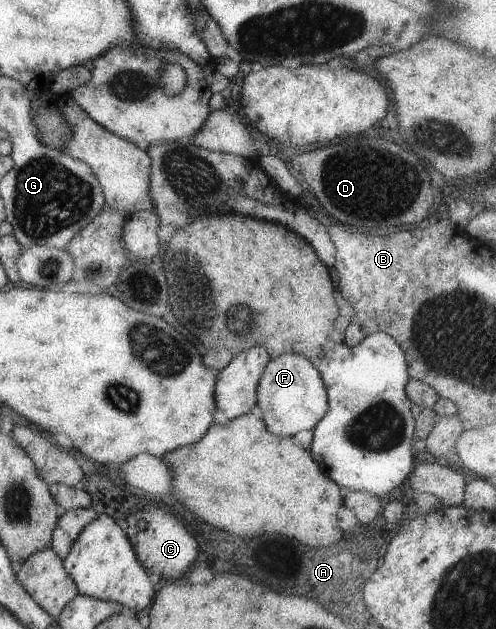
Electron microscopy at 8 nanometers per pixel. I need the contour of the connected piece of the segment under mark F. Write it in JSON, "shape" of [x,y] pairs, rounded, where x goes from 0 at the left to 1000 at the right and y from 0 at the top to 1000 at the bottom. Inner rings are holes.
{"shape":[[[567,563],[538,576],[516,615],[514,655],[542,688],[573,696],[623,685],[655,660],[659,647],[645,593],[619,569],[603,563]]]}

